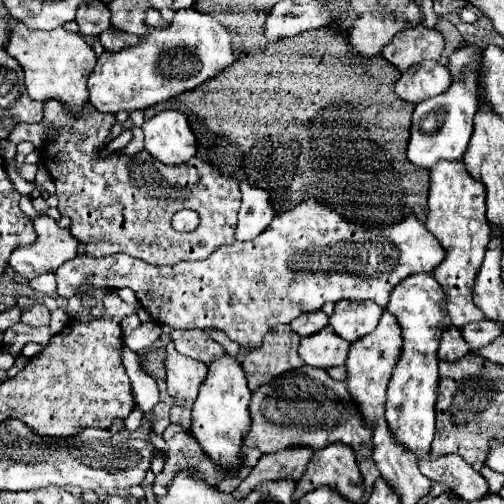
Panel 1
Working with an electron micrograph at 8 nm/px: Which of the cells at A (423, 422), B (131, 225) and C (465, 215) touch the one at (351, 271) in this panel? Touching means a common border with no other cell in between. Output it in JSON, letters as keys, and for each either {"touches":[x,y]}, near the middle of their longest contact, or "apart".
{"A":{"touches":[401,280]},"B":{"touches":[156,263]},"C":{"touches":[439,245]}}

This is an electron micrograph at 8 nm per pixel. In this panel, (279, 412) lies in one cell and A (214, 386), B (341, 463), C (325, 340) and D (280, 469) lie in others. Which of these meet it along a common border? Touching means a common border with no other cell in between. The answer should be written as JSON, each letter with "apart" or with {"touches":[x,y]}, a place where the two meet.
{"A":{"touches":[250,421]},"B":{"touches":[341,443]},"C":{"touches":[314,367]},"D":{"touches":[288,446]}}

